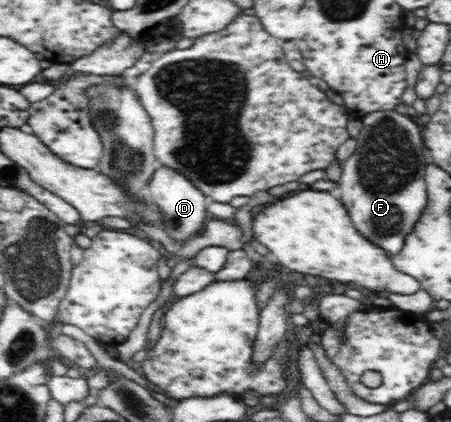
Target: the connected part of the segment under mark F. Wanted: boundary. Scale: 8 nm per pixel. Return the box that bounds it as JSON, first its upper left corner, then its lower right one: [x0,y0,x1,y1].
[334,110,427,255]

